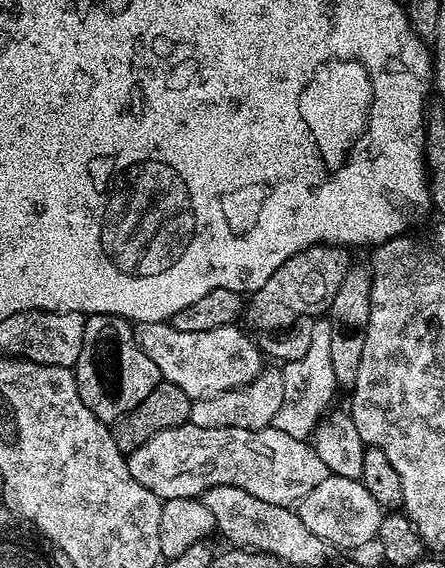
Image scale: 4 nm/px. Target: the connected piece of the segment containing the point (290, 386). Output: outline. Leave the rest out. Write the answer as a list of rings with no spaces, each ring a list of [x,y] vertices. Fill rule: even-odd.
[[[316,318],[309,353],[305,353],[301,361],[282,364],[281,370],[285,377],[285,401],[281,401],[281,409],[277,409],[277,417],[273,425],[281,429],[281,433],[289,433],[289,437],[310,440],[328,410],[327,405],[334,397],[335,391],[337,392],[337,384],[333,377],[333,360],[329,353],[330,332],[330,318]],[[323,410],[325,410],[324,415]]]

